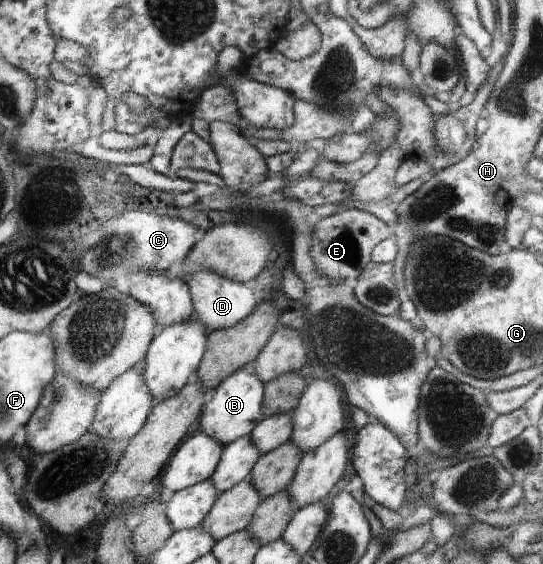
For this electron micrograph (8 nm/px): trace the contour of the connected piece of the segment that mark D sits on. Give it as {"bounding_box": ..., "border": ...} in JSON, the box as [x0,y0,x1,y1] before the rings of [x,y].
{"bounding_box":[189,272,259,333],"border":[[[214,272],[195,274],[192,279],[190,278],[189,289],[193,293],[196,318],[206,327],[208,333],[240,324],[254,313],[259,301],[249,285],[219,276]]]}

